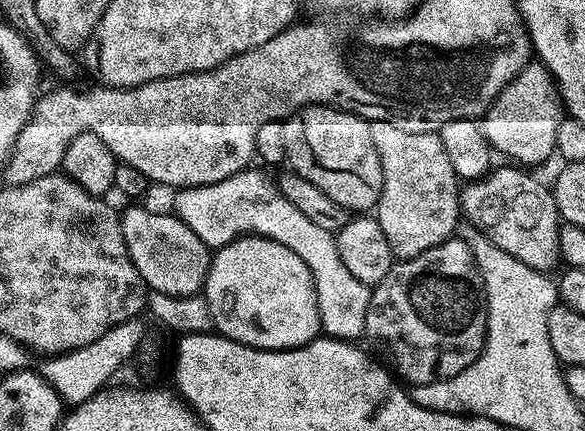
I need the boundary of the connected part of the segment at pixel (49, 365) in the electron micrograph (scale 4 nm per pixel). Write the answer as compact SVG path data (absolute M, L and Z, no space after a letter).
M138 318L130 319L109 329L104 335L97 337L97 341L81 349L44 358L40 362L43 364L37 367L38 374L59 394L64 404L74 405L85 402L108 386L114 380L111 378L122 369L123 363L129 362L131 354L135 349L137 351L140 348L141 342L139 341L143 337L143 327L139 322Z

